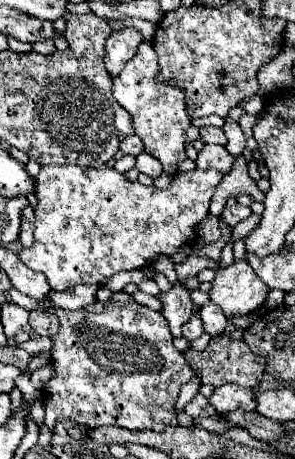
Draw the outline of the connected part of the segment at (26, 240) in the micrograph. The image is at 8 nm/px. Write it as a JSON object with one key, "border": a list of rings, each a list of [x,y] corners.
{"border":[[[28,206],[22,214],[22,230],[20,230],[20,244],[24,248],[32,246],[32,232],[34,232],[34,208]]]}

